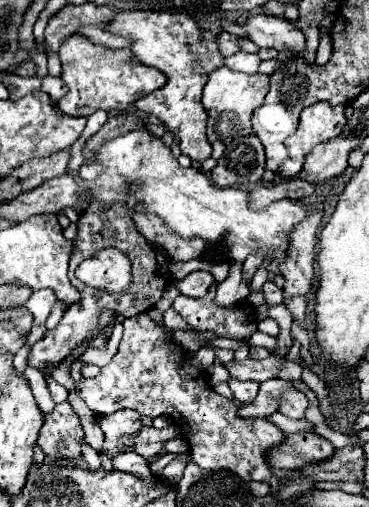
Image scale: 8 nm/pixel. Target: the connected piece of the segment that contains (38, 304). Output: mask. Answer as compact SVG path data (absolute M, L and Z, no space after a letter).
M40 289L40 291L34 291L30 295L30 299L24 303L24 311L28 311L32 317L34 317L34 325L32 325L32 331L26 339L26 345L32 347L44 333L46 333L46 317L50 315L50 309L52 305L56 303L56 295L52 295L52 291L48 289Z

